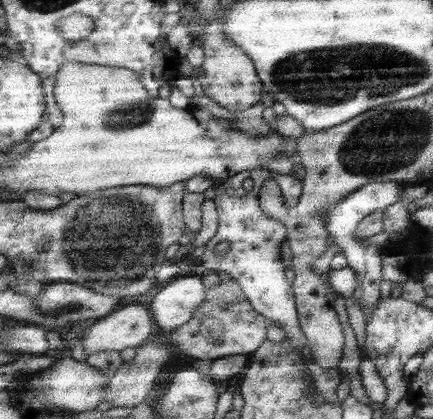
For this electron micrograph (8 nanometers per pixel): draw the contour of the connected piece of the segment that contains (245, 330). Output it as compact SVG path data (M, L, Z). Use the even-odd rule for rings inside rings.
M234 279L226 283L218 283L212 289L206 289L206 299L202 301L200 309L192 313L192 321L188 325L182 325L180 329L172 331L172 345L178 345L178 349L184 355L190 355L194 359L222 359L222 357L234 357L234 355L252 355L260 343L264 343L268 323L262 319L256 311L252 311L252 305L240 291L238 283Z

